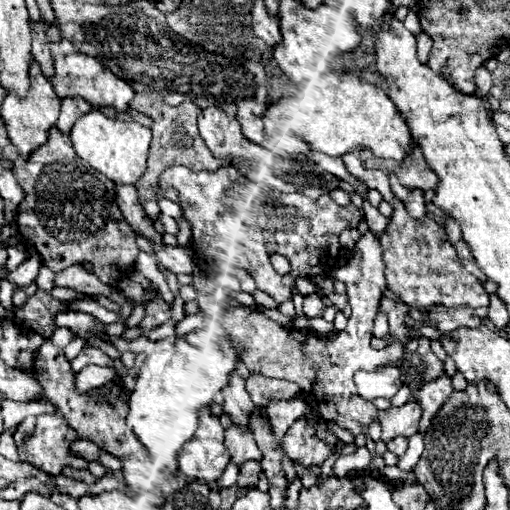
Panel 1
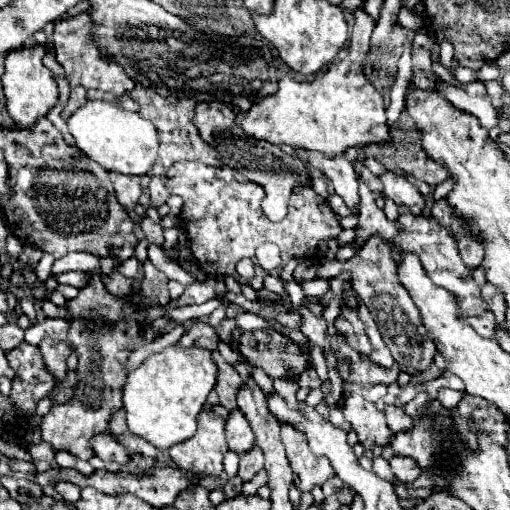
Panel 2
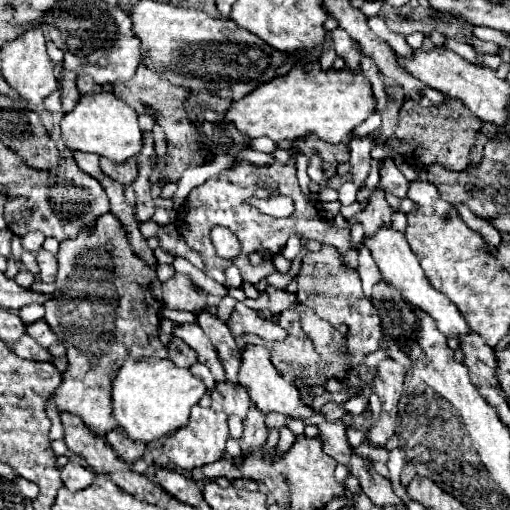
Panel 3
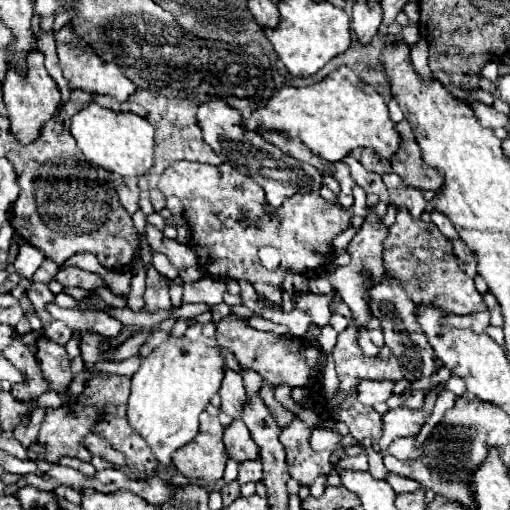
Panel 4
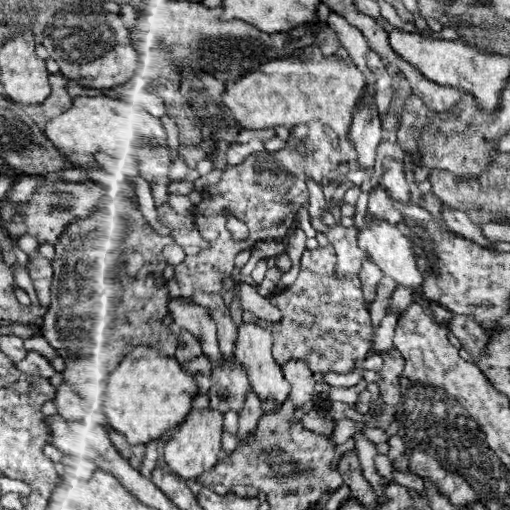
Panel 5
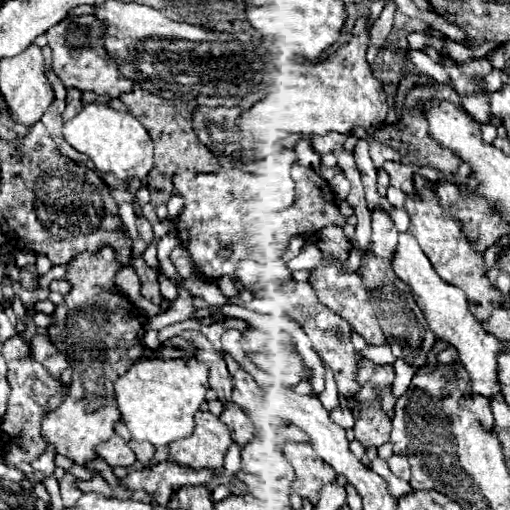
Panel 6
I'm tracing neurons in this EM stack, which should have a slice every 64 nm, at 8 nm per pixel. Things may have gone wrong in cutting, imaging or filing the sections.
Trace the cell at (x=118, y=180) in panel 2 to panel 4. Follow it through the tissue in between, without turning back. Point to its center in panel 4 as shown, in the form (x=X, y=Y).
(x=129, y=198)

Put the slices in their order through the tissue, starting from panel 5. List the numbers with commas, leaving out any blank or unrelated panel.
5, 3, 6, 2, 4, 1

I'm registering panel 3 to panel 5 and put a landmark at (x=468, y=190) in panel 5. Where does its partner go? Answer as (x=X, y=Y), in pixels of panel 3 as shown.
(x=466, y=177)

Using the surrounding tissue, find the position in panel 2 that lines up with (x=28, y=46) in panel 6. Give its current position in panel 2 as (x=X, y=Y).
(x=32, y=39)

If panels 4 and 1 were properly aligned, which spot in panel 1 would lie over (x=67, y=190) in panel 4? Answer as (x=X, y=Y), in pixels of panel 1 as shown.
(x=65, y=194)

